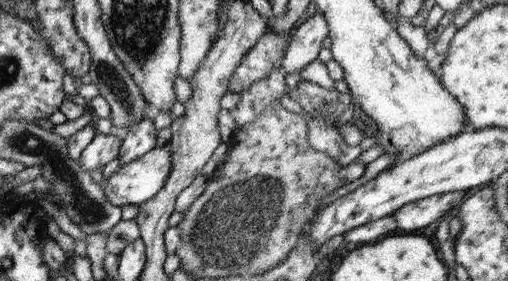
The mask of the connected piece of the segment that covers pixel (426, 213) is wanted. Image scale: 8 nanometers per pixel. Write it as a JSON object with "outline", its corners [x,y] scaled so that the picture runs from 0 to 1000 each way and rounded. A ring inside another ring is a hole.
{"outline":[[[896,680],[837,701],[789,730],[781,751],[772,758],[781,808],[795,829],[817,826],[829,808],[841,808],[846,794],[862,786],[884,751],[898,754],[909,708],[927,680]]]}

